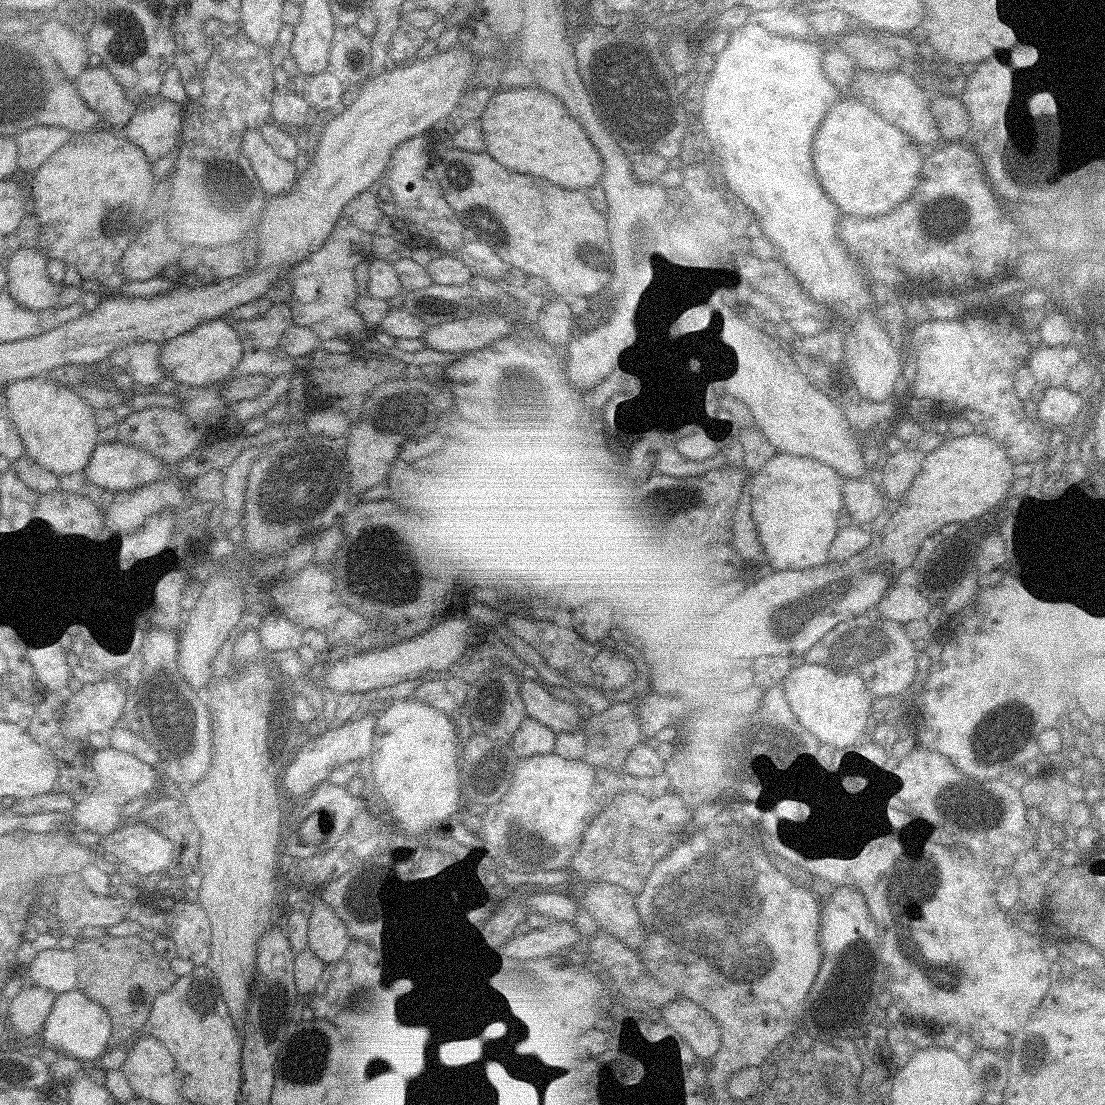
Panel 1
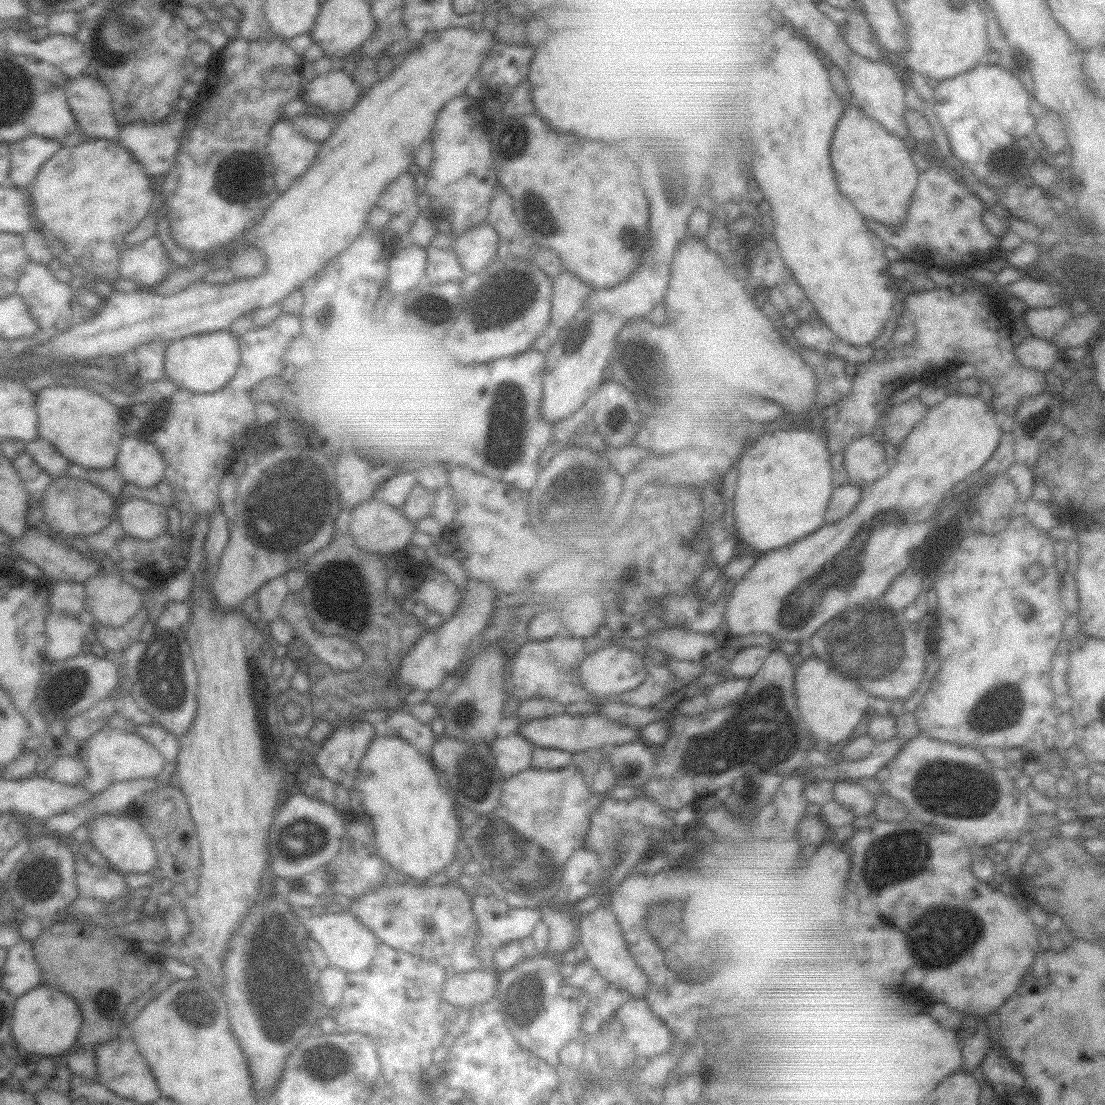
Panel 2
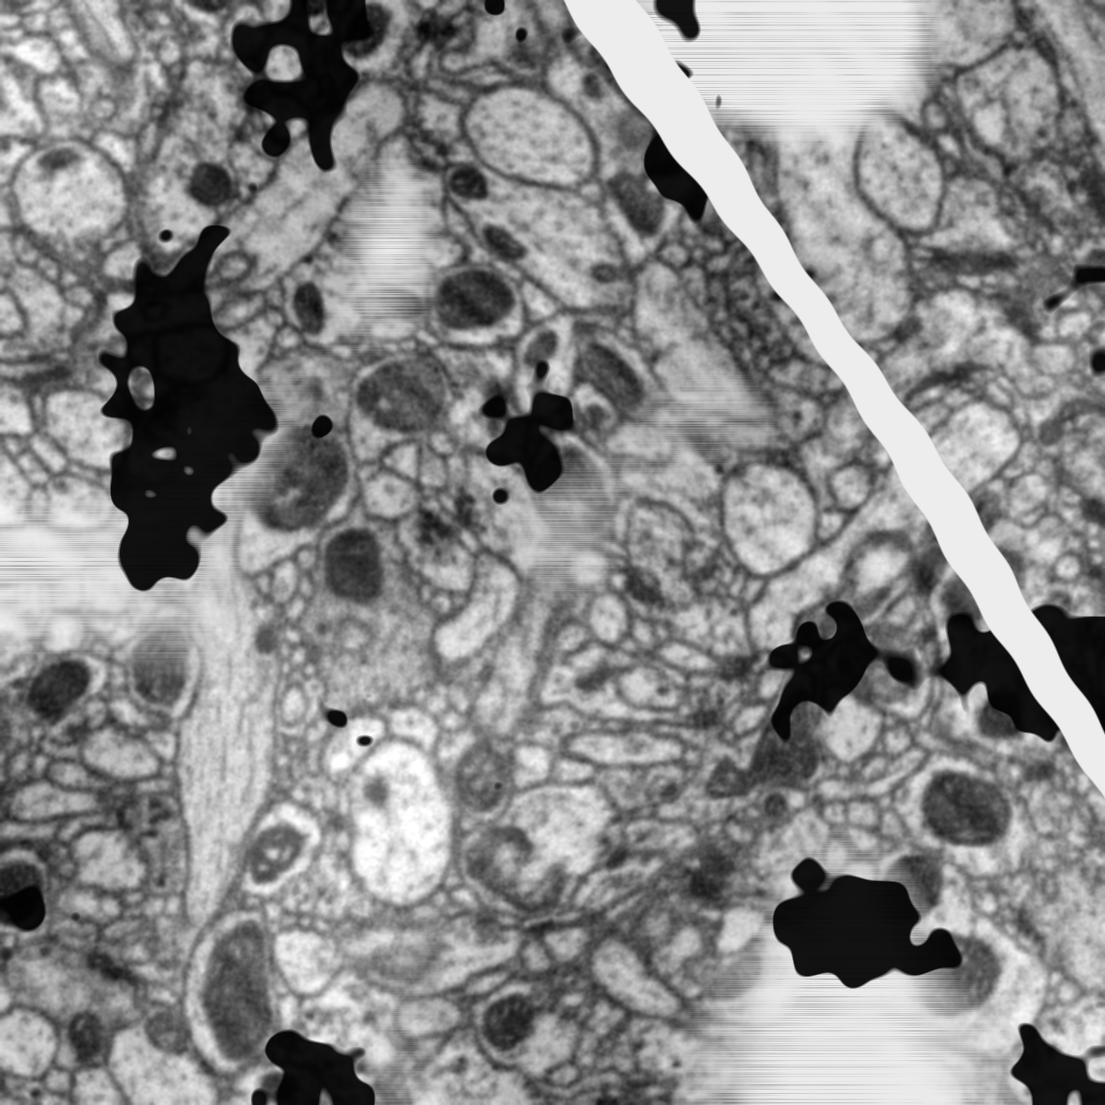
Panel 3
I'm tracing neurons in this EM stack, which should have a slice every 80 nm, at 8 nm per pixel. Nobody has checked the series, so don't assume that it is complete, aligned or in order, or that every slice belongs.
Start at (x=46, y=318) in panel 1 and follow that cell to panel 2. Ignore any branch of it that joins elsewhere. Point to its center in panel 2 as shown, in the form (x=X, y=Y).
(x=7, y=317)

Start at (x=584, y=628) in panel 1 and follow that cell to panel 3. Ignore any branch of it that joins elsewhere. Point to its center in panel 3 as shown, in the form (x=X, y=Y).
(x=609, y=620)

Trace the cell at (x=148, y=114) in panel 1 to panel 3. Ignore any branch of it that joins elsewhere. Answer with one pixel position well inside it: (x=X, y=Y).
(x=122, y=151)

